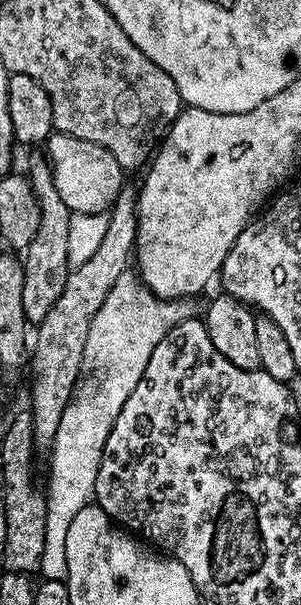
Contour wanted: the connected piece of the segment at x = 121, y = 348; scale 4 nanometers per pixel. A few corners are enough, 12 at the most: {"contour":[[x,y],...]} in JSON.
{"contour":[[135,273],[86,336],[50,447],[39,575],[67,581],[66,535],[95,499],[105,442],[158,340],[197,317]]}

